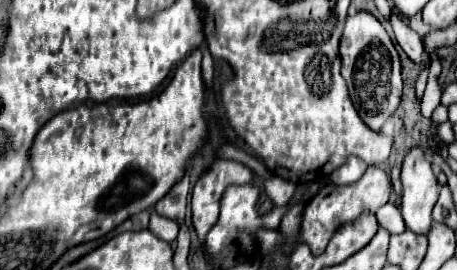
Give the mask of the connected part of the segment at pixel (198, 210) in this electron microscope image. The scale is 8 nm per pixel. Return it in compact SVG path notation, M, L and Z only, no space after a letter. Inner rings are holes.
M217 160L209 172L193 188L193 224L199 234L199 240L211 230L219 218L219 202L227 186L231 184L251 184L253 170L237 160Z

